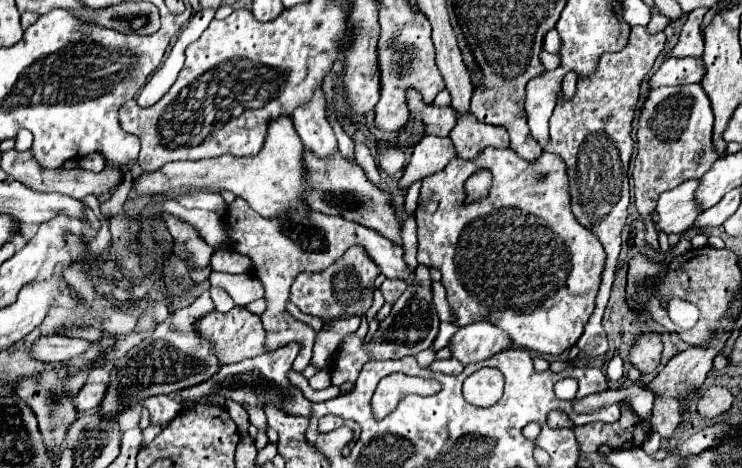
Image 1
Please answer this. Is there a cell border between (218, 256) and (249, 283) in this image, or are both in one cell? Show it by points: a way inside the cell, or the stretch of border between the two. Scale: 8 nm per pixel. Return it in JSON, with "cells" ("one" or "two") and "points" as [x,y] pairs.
{"cells":"two","points":[[212,271],[229,273],[232,275],[252,272]]}

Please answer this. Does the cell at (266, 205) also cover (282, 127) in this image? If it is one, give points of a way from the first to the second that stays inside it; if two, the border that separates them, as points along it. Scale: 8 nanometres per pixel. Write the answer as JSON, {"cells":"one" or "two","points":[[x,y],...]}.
{"cells":"one","points":[[265,204]]}

